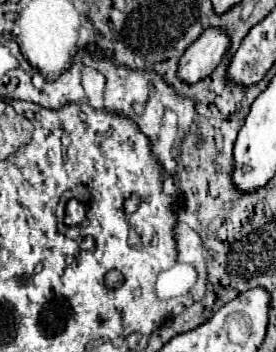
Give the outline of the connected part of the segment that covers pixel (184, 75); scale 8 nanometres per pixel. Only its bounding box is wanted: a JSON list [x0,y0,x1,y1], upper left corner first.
[177,29,229,85]

